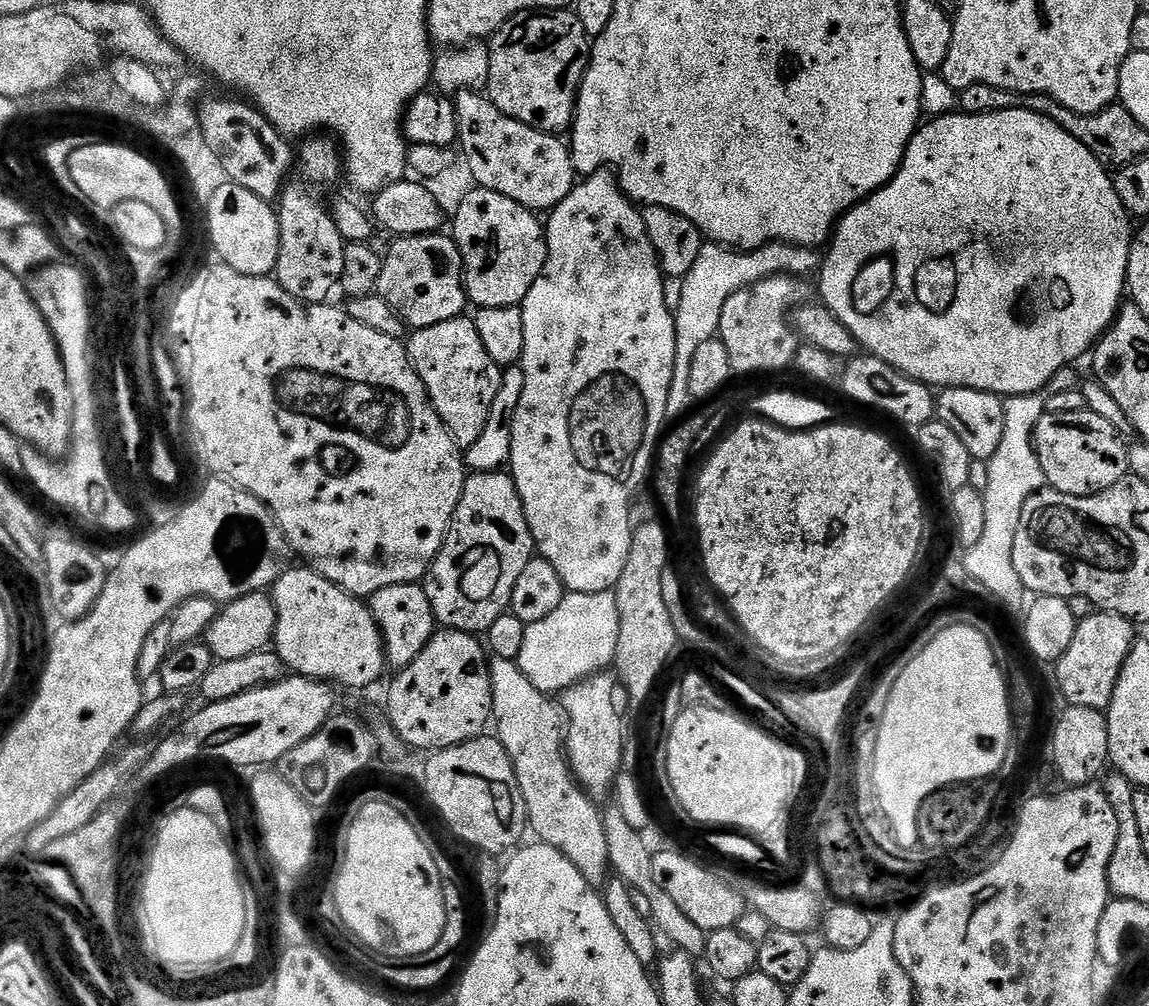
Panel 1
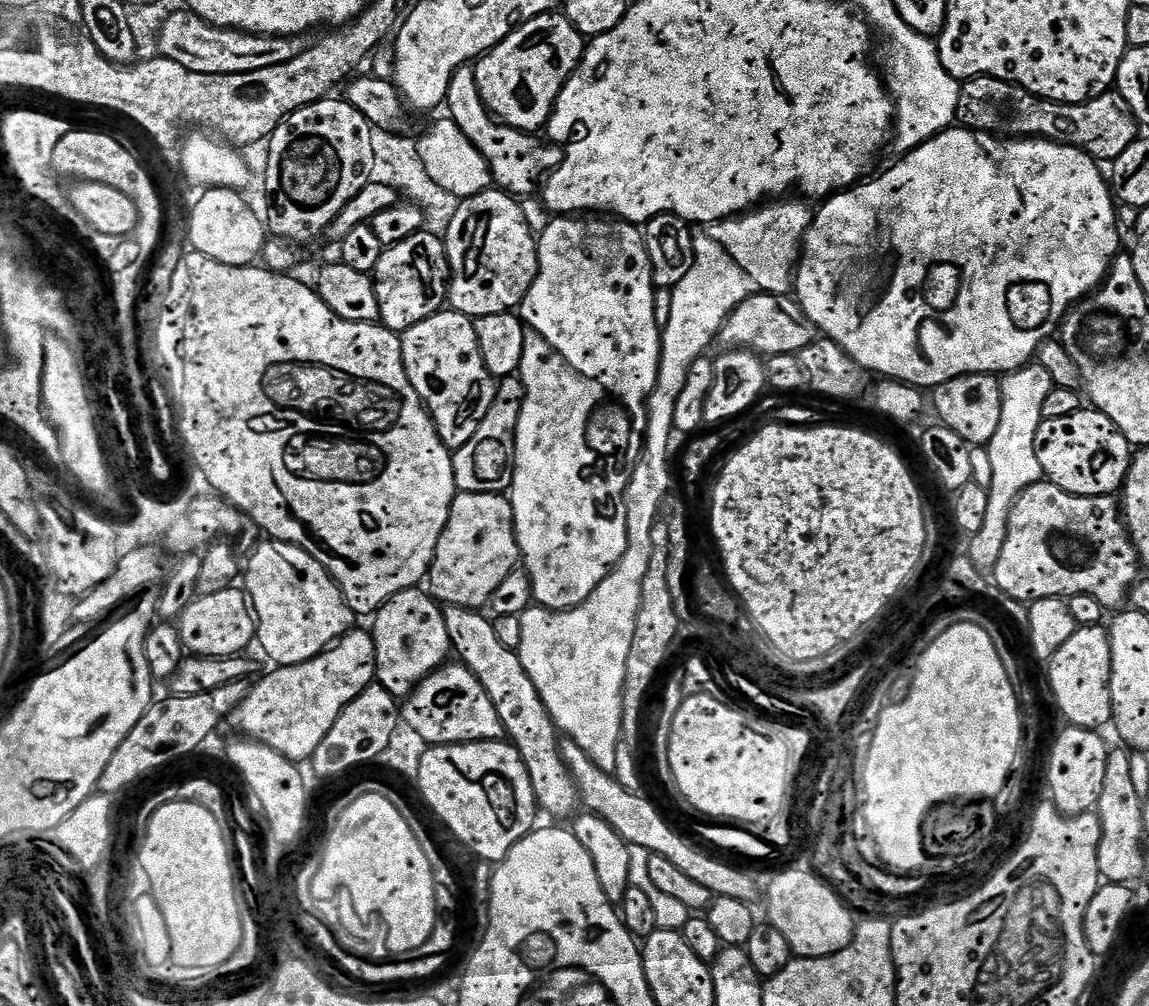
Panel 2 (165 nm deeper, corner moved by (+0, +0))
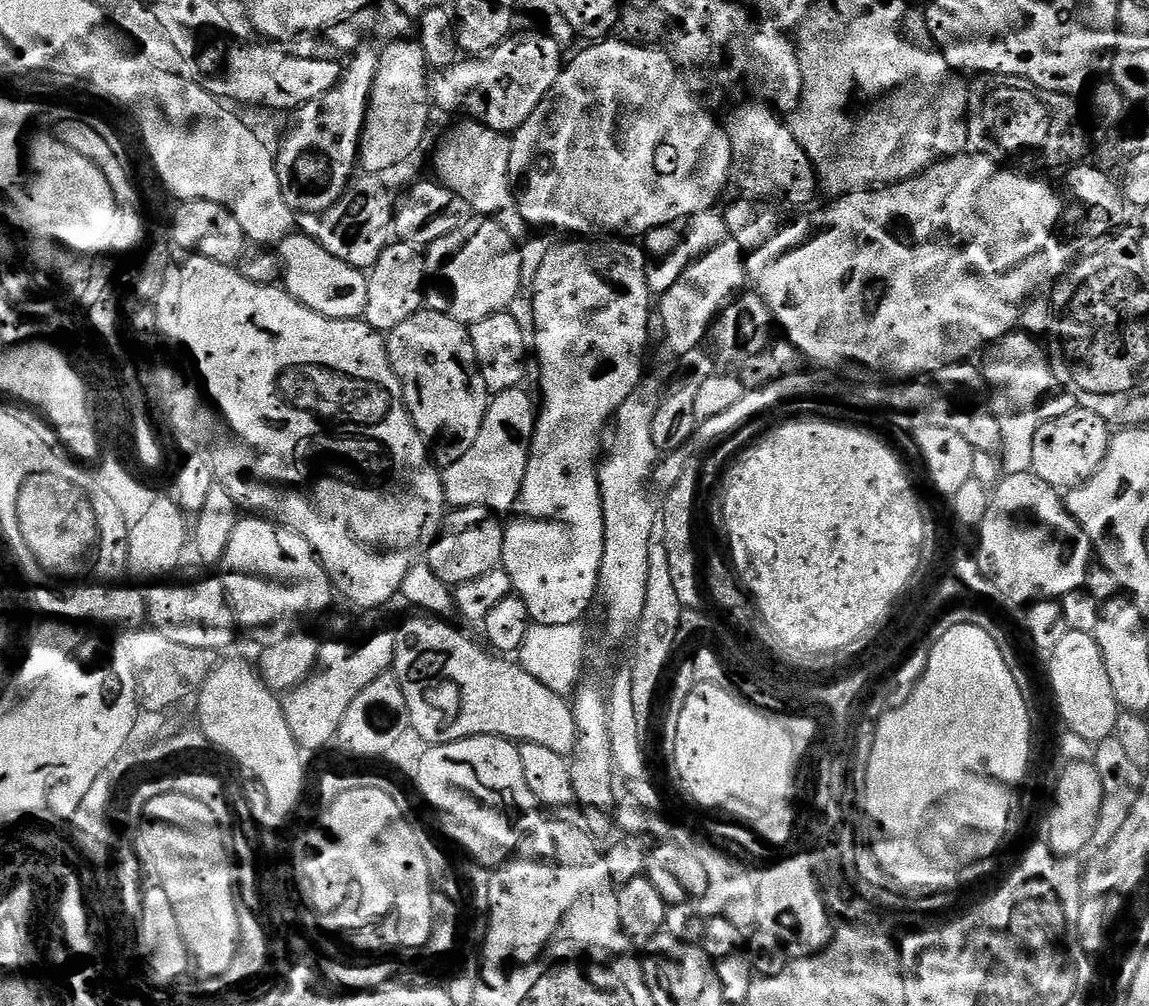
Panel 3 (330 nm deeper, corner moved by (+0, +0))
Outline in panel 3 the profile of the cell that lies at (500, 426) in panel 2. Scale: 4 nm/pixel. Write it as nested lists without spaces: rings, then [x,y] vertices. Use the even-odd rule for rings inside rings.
[[[527,387],[511,388],[495,393],[489,399],[486,418],[482,422],[482,430],[478,430],[478,438],[474,446],[458,458],[458,462],[447,465],[443,469],[444,496],[453,509],[487,508],[493,513],[511,513],[516,507],[516,499],[522,490],[522,482],[526,478],[526,466],[532,449],[532,435],[536,429],[537,401],[527,392]]]

